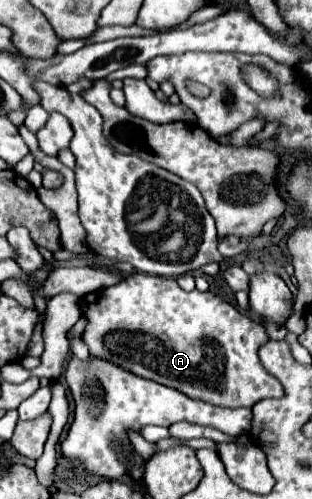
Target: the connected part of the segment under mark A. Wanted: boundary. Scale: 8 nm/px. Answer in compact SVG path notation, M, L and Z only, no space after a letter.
M132 273L122 283L88 293L80 299L80 311L86 319L82 333L92 357L106 359L138 377L174 387L188 397L222 405L222 407L250 407L266 397L282 397L278 379L268 377L258 361L258 349L270 339L260 321L238 313L230 303L206 291L182 291L174 279L146 273Z

